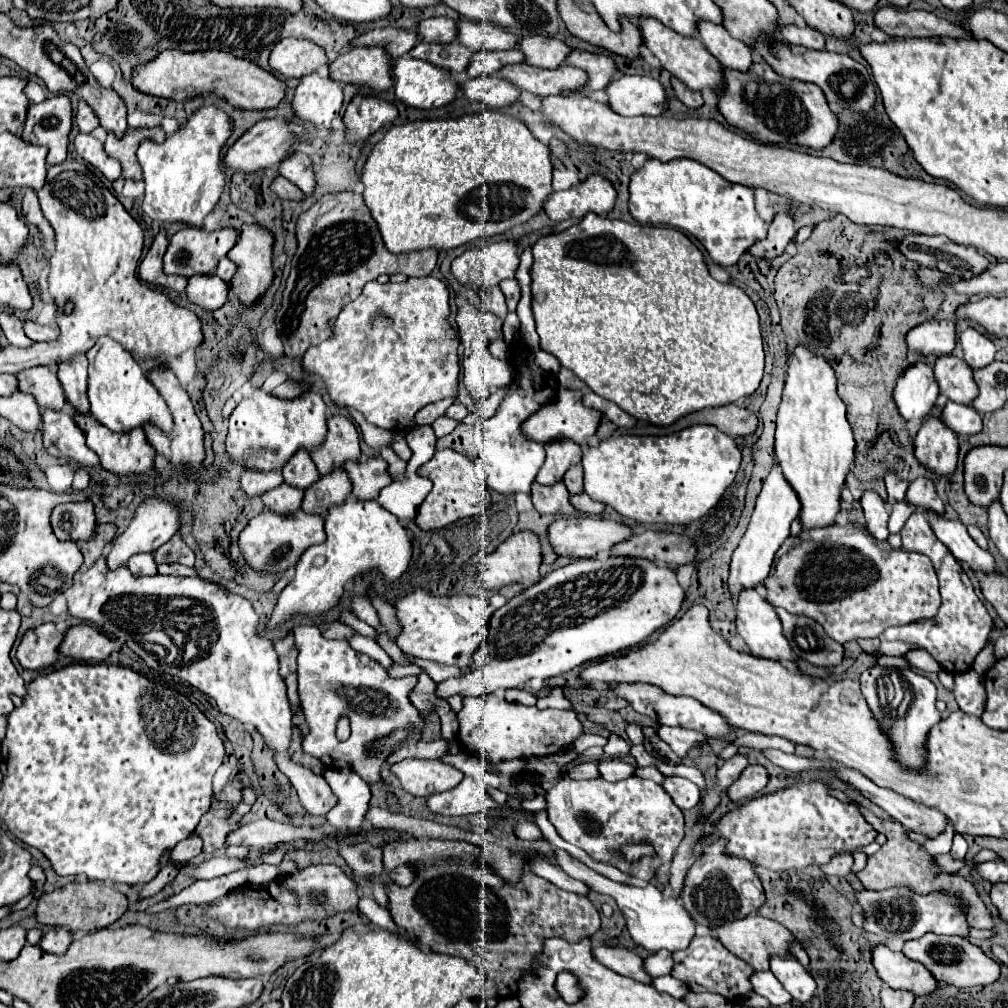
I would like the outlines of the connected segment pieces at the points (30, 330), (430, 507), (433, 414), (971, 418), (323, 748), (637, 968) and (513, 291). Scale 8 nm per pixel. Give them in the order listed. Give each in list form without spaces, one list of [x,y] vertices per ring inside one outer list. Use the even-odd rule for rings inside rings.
[[[26,320],[26,322],[24,322],[24,332],[26,332],[28,338],[34,340],[34,342],[50,342],[50,340],[56,340],[56,338],[58,338],[58,326],[56,326],[56,324],[42,326],[42,324],[38,324],[38,322]]]
[[[450,448],[438,450],[430,462],[426,462],[424,466],[418,468],[418,476],[430,478],[434,484],[432,492],[426,496],[426,500],[418,508],[418,516],[416,516],[416,524],[424,532],[444,528],[444,526],[448,526],[460,518],[480,516],[492,504],[492,496],[490,496],[484,468],[480,464],[472,462],[470,458],[466,458],[464,454],[454,452]]]
[[[452,396],[452,398],[446,398],[446,400],[440,400],[440,402],[436,402],[436,404],[428,404],[428,406],[424,406],[416,416],[414,416],[414,420],[412,420],[412,426],[420,426],[420,424],[432,424],[438,416],[442,416],[444,412],[446,412],[446,408],[454,402],[456,398]]]
[[[948,402],[942,420],[956,432],[956,434],[978,434],[982,430],[982,416],[972,408],[956,402]]]
[[[296,624],[294,638],[298,646],[298,696],[310,726],[308,736],[302,740],[304,752],[318,758],[324,768],[350,768],[366,782],[382,782],[380,766],[384,758],[364,754],[364,744],[404,726],[412,728],[408,742],[420,740],[424,722],[420,712],[408,700],[408,692],[416,686],[418,678],[390,678],[376,660],[352,650],[346,640],[324,638],[318,626]],[[342,714],[350,718],[352,726],[352,734],[346,742],[336,738],[336,722]]]
[[[598,946],[594,948],[594,956],[610,970],[634,978],[644,984],[652,984],[652,976],[644,970],[644,960],[634,954],[628,948],[610,948],[610,946]]]
[[[508,278],[508,280],[502,280],[500,282],[500,288],[506,296],[506,306],[508,306],[508,312],[514,312],[516,310],[516,304],[520,300],[520,286],[516,282],[516,278]]]

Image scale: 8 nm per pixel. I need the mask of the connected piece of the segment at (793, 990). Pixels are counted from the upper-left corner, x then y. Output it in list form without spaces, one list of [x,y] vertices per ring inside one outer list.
[[[792,954],[770,956],[770,970],[796,1002],[800,1004],[810,1002],[810,998],[816,992],[816,982],[812,974]]]

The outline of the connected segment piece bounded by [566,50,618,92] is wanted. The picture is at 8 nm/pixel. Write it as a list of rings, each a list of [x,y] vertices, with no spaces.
[[[574,50],[566,58],[566,62],[588,72],[588,86],[584,88],[584,92],[604,90],[612,82],[612,76],[618,72],[618,66],[616,66],[614,58],[604,54],[604,52]]]

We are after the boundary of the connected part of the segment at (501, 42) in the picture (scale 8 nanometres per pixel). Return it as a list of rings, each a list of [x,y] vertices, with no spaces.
[[[462,20],[462,22],[458,22],[458,42],[468,46],[472,52],[482,52],[482,50],[518,48],[520,38],[506,32],[504,28],[488,24],[488,22]]]

